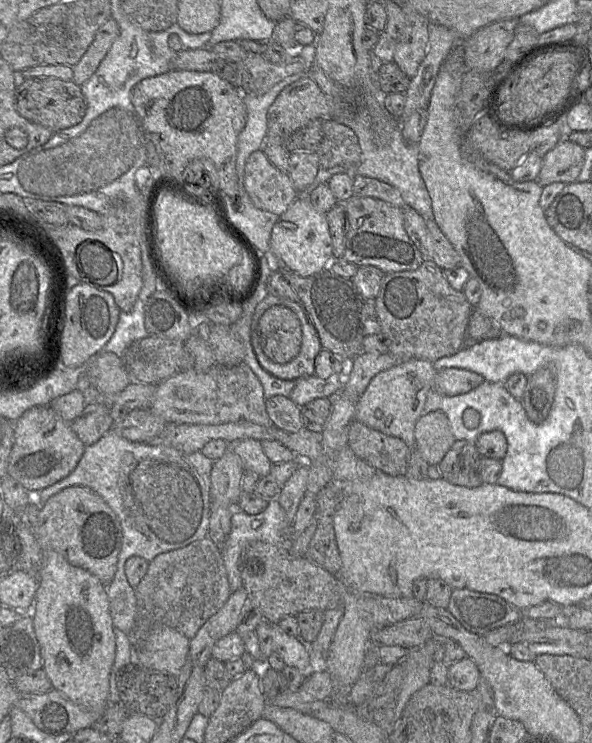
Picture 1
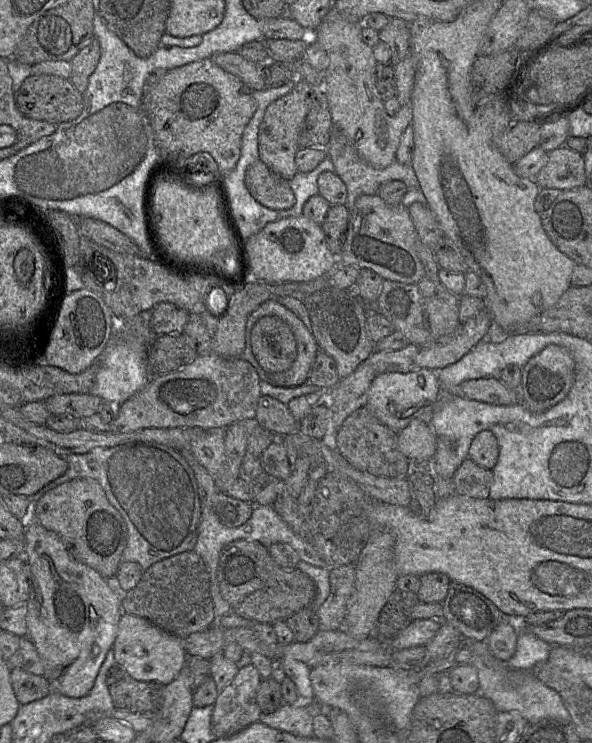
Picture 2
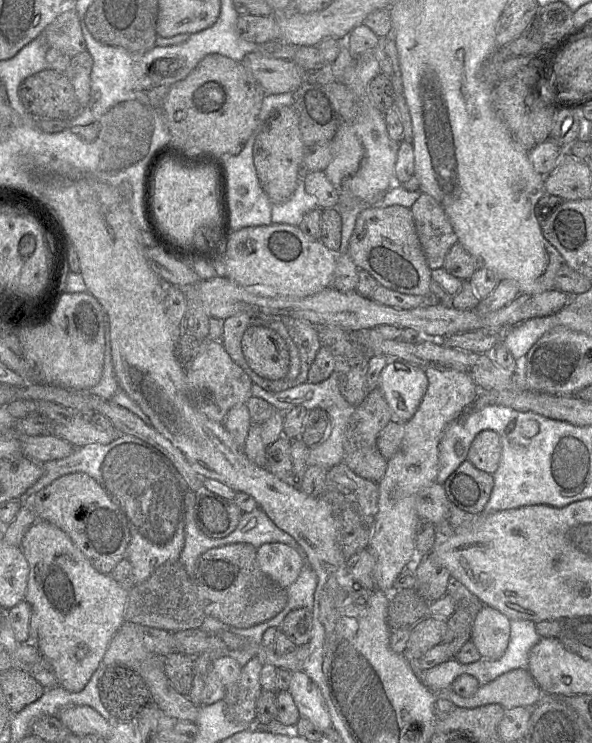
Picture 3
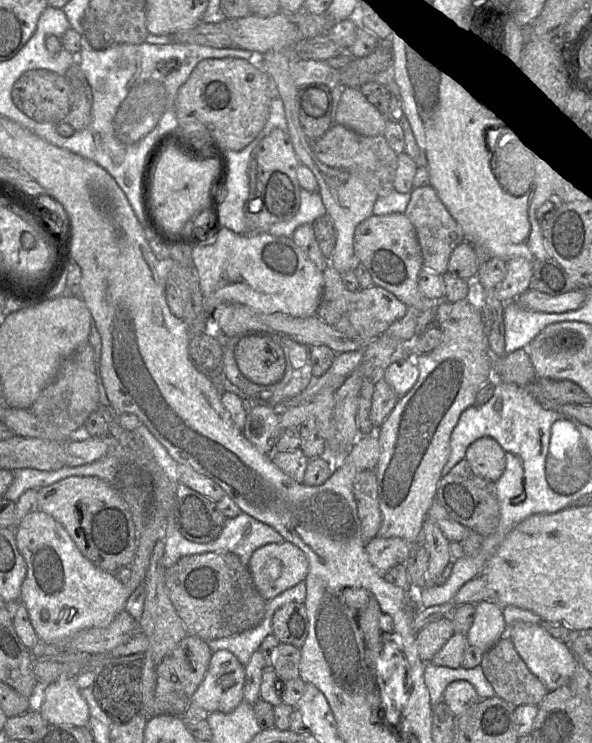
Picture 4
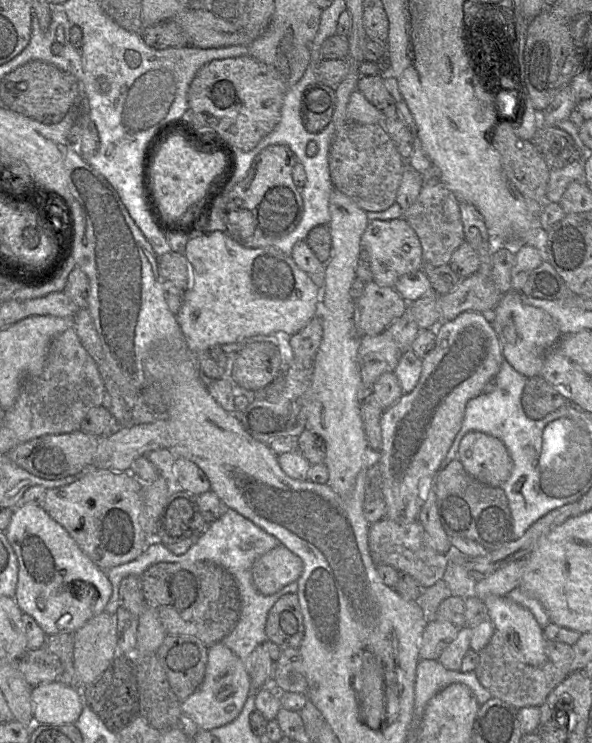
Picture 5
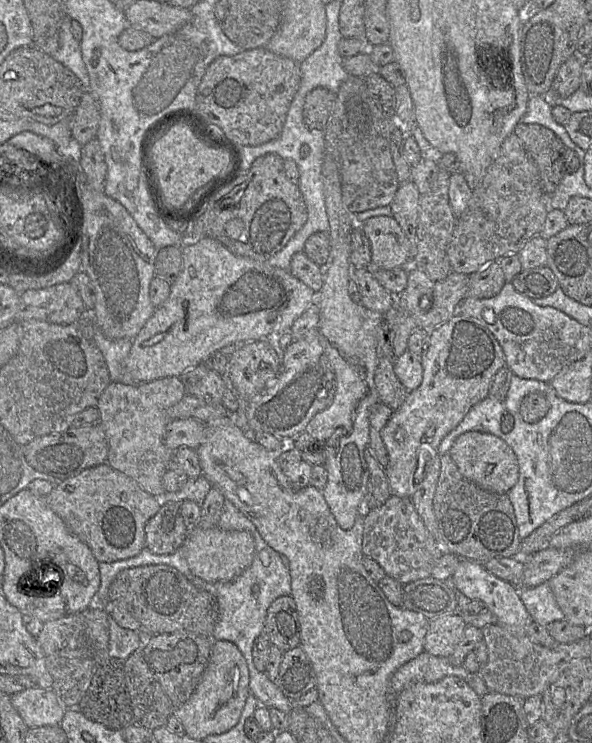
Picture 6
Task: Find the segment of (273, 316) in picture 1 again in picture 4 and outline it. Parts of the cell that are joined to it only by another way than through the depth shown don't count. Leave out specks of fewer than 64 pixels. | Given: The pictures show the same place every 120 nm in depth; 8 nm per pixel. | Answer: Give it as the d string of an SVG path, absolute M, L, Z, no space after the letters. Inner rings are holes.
M268 333L241 336L234 356L241 374L255 384L274 384L284 375L286 360L283 349Z

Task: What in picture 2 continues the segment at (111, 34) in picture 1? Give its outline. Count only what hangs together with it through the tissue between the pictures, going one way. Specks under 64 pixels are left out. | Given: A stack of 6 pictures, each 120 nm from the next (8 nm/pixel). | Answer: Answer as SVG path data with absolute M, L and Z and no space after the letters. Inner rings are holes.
M93 37L70 61L70 82L80 92L84 93L88 87L91 74L95 71L101 56L99 41Z

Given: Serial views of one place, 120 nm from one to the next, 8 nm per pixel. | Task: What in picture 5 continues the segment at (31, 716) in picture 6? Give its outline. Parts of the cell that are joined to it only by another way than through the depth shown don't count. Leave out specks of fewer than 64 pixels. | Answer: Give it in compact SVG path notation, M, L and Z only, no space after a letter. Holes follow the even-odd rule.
M60 680L33 687L32 715L35 724L74 724L86 701L83 687L72 687Z

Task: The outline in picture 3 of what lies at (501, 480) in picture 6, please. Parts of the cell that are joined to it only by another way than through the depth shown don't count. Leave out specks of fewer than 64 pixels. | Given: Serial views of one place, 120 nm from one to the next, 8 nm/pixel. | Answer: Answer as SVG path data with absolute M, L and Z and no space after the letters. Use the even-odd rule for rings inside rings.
M484 430L471 442L467 460L476 468L492 475L499 466L501 453L502 446L497 433Z

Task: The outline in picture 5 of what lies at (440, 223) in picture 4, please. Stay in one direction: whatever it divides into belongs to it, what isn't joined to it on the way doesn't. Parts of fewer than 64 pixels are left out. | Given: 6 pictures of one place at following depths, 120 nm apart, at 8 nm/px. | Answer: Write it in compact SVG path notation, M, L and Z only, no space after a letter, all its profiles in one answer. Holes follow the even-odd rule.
M439 181L424 184L416 201L403 213L420 240L424 263L434 266L449 264L453 252L465 241L459 204L455 195Z

